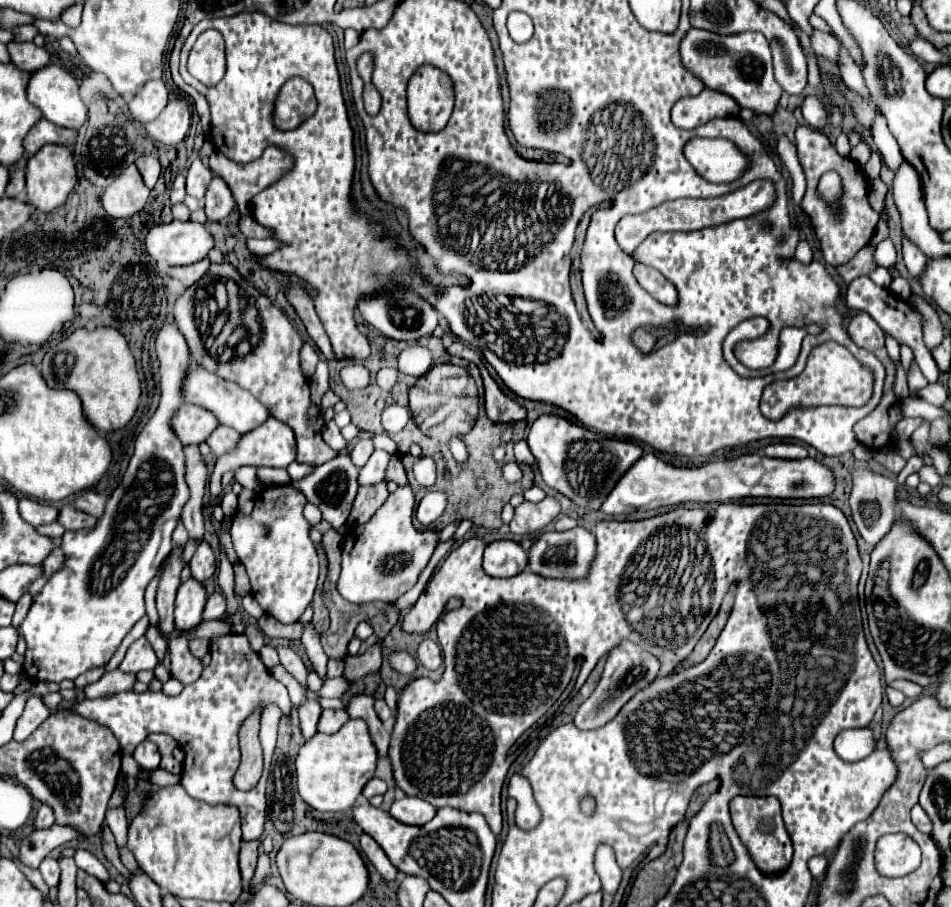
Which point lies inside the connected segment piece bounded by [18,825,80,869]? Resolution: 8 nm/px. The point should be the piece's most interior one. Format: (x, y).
(37, 845)

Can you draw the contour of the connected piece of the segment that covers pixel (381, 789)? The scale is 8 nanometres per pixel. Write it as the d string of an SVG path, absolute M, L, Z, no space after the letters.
M374 777L374 779L370 779L368 783L366 783L366 787L364 787L364 791L362 791L362 795L366 797L366 799L370 799L370 797L374 797L374 795L384 795L386 793L386 781L384 779L378 779L378 777Z

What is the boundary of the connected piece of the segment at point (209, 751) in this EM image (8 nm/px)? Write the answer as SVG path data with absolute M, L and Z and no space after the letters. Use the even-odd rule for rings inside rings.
M230 633L230 635L216 637L216 639L212 639L212 643L210 643L210 653L212 653L212 661L210 661L210 665L202 671L202 675L198 677L198 681L194 681L194 683L186 685L186 687L182 689L182 693L180 693L180 695L176 695L176 697L164 695L162 691L160 691L160 693L150 693L150 691L144 691L144 693L134 693L134 691L126 691L126 693L118 693L118 695L112 695L112 697L100 697L100 699L84 699L84 701L76 701L76 703L70 707L70 711L74 711L74 713L78 713L78 715L82 715L82 717L86 717L86 719L92 719L92 721L102 723L104 727L108 727L108 729L110 729L110 731L118 737L118 743L120 743L120 749L122 749L122 753L124 753L124 755L132 755L132 753L134 753L134 749L136 749L136 747L144 741L144 737L146 737L148 733L166 733L166 735L170 735L170 737L178 743L178 747L182 747L182 749L184 749L184 753L186 753L186 759L184 759L184 771L182 771L182 781L180 781L180 783L182 783L182 787L184 787L184 789L186 789L186 791L188 791L194 799L198 799L198 801L206 801L206 803L210 803L210 805L218 805L218 803L220 803L220 805L236 805L236 807L240 809L240 819L242 819L242 841L252 841L252 839L260 839L260 835L262 835L262 831L264 831L264 821L266 821L266 795L264 795L264 787L266 787L266 779L268 779L268 773L270 773L272 753L274 753L274 747L276 747L278 721L280 721L282 713L284 713L284 715L288 715L288 713L290 713L292 703L290 703L290 699L288 699L288 691L286 691L286 687L284 687L282 683L278 683L278 681L270 675L270 671L266 669L266 665L264 665L264 663L262 663L262 659L258 657L258 653L250 649L246 635L234 635L234 633ZM260 701L262 701L264 705L268 705L268 703L278 703L278 705L280 705L280 709L282 709L282 713L280 713L280 709L278 709L276 705L268 705L268 709L263 711L260 721L259 739L262 750L264 749L264 775L260 777L260 781L258 781L258 785L256 785L254 789L250 789L250 791L238 791L238 789L232 785L232 777L234 777L234 773L236 773L236 769L238 769L238 765L240 765L240 749L238 749L238 735L236 735L236 729L238 729L238 727L240 727L240 723L242 723L242 721L250 715L250 711L254 711L254 707L256 707Z

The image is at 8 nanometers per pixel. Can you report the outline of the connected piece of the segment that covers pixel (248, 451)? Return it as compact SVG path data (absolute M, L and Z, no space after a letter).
M270 417L270 419L264 421L258 429L242 435L242 439L238 441L238 447L236 447L232 453L228 453L228 455L224 455L224 457L220 457L220 459L216 461L214 473L218 471L220 477L222 477L222 473L232 471L232 469L236 469L236 467L240 467L240 465L282 467L282 469L286 469L286 467L288 467L290 463L294 463L294 461L296 461L296 441L294 441L294 433L288 429L288 425L284 425L282 421Z

